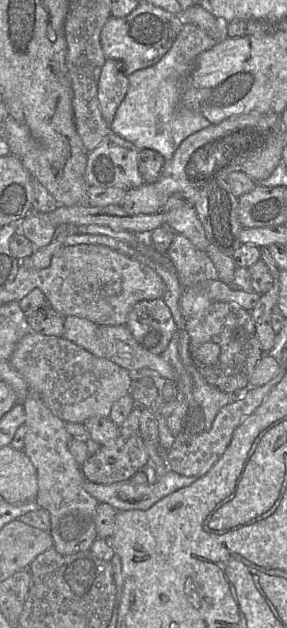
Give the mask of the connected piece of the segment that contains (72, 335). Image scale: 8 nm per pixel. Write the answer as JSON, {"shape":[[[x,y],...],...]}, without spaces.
{"shape":[[[66,316],[63,326],[63,338],[80,346],[95,357],[105,358],[105,347],[99,325],[85,318]]]}

